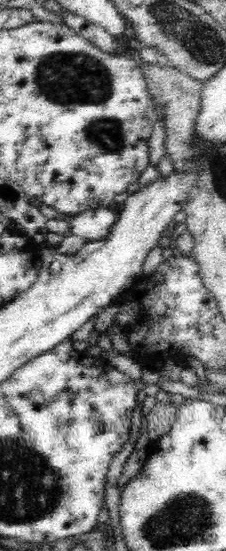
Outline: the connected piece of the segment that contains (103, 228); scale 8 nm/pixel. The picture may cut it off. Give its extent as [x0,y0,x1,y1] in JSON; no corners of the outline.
[68,207,116,242]

